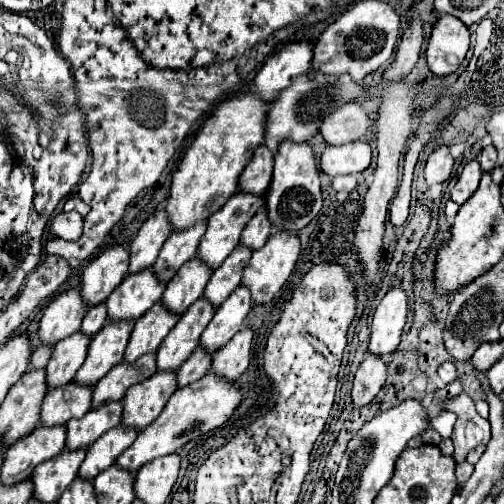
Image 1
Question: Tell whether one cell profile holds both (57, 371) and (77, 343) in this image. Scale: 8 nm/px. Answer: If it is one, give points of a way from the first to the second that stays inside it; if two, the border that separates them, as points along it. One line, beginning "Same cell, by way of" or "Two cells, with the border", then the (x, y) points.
Same cell, by way of (60, 367)

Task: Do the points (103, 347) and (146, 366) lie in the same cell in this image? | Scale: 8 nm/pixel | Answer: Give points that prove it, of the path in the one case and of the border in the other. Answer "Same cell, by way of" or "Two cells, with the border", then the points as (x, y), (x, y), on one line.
Two cells, with the border (93, 386), (106, 376), (114, 366), (123, 361)

